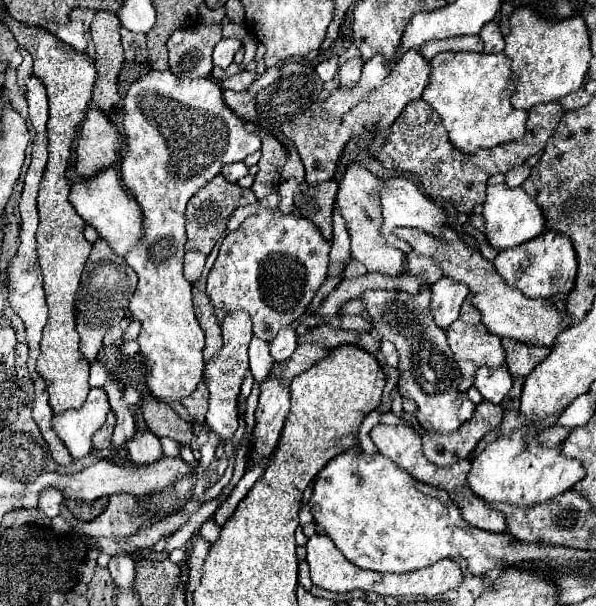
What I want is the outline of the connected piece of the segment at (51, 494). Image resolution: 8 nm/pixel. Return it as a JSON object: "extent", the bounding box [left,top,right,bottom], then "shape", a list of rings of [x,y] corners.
{"extent":[39,488,63,518],"shape":[[[55,488],[43,490],[41,500],[39,500],[39,508],[41,508],[49,518],[55,518],[55,516],[59,514],[61,502],[63,502],[63,496],[59,494],[59,490],[55,490]]]}

